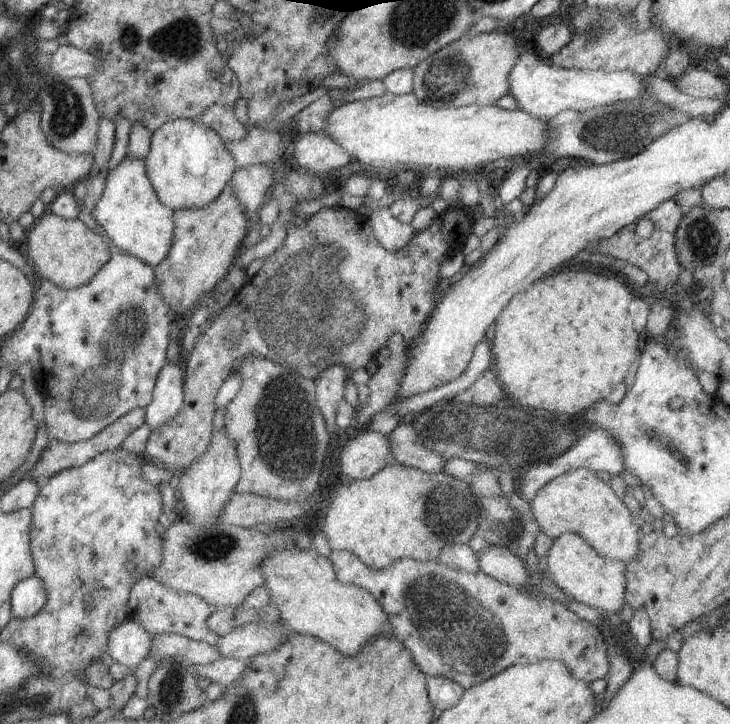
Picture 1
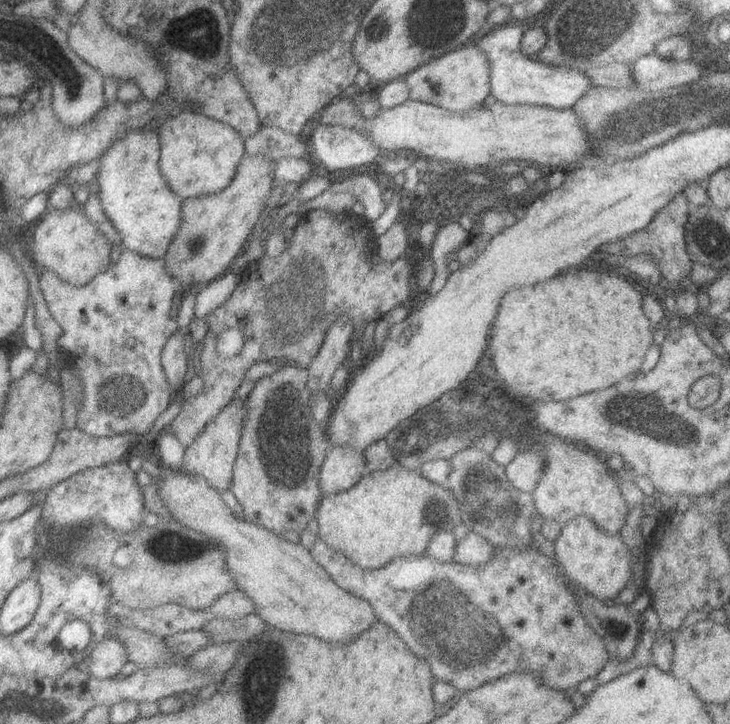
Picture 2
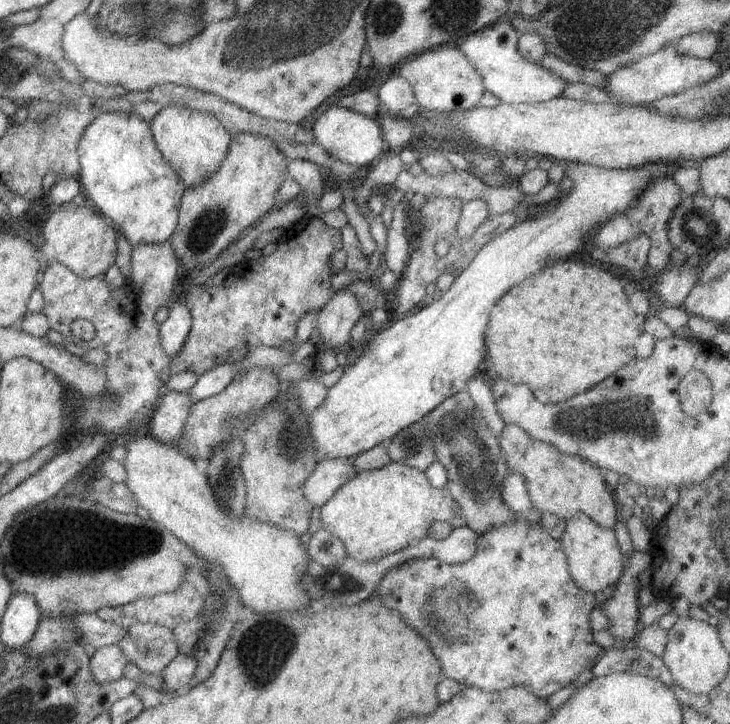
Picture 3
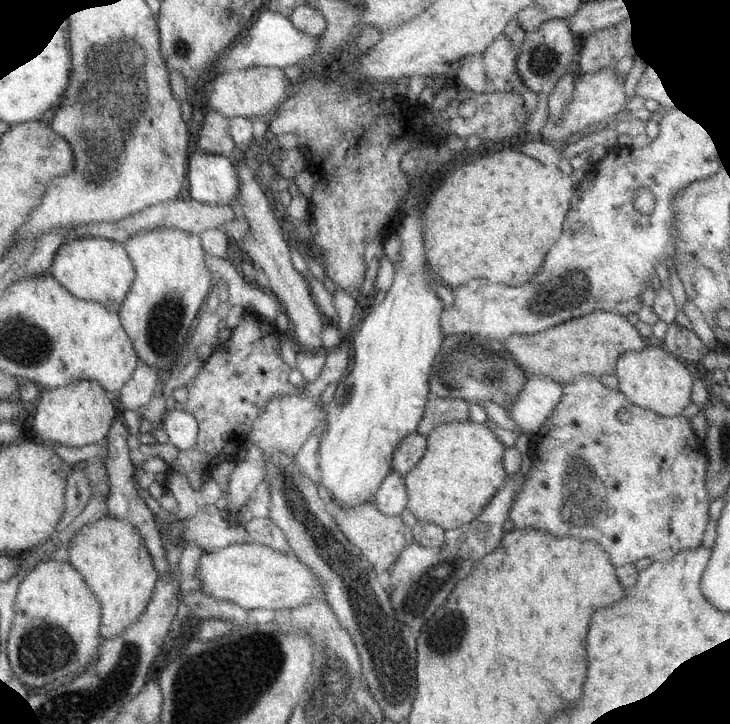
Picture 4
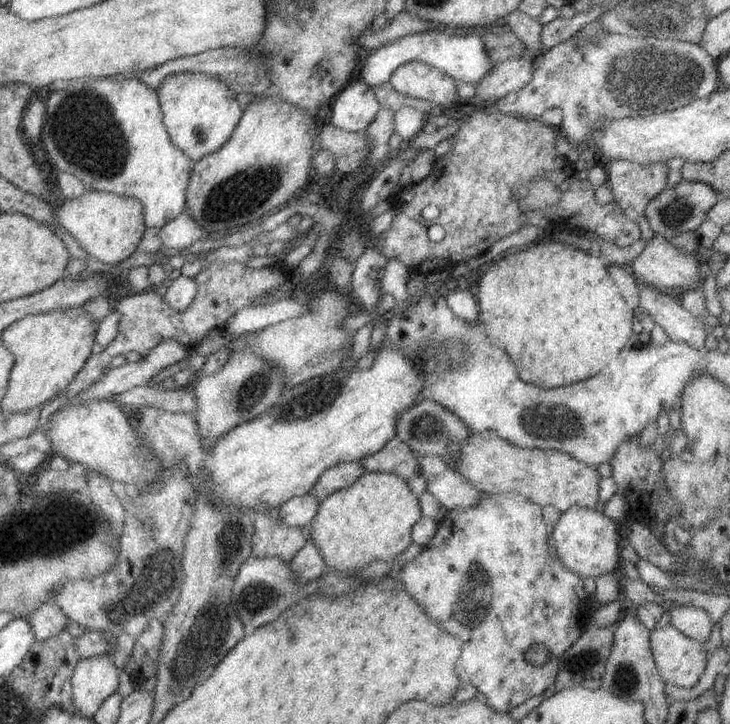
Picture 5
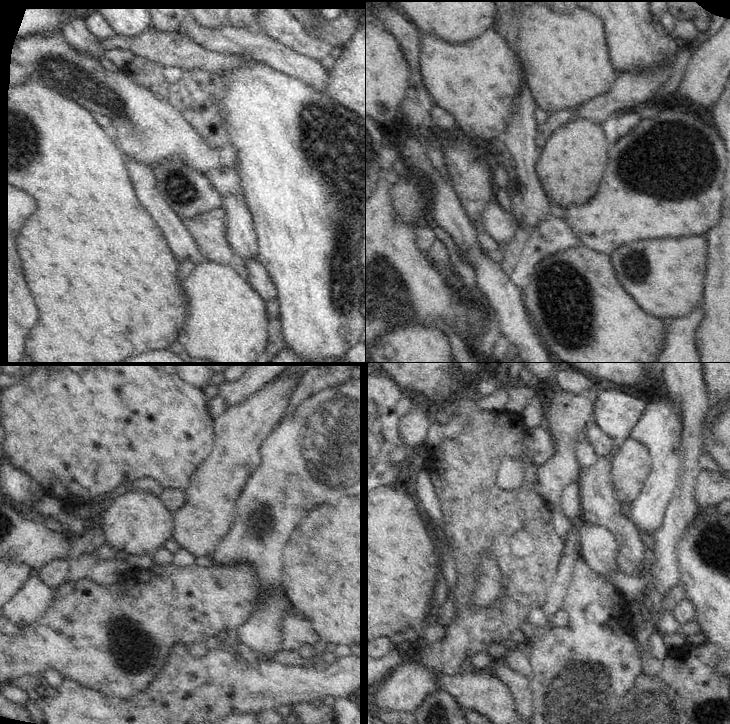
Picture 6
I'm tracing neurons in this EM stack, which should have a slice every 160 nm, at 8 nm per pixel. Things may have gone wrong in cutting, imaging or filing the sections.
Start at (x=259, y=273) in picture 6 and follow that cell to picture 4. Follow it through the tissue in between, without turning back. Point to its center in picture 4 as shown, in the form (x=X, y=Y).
(x=410, y=450)

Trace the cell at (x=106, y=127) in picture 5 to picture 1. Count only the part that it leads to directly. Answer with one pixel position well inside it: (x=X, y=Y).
(x=135, y=221)

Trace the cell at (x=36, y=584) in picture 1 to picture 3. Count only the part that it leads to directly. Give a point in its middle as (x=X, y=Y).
(x=19, y=623)

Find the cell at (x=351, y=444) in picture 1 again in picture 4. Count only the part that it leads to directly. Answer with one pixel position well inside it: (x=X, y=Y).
(x=390, y=499)

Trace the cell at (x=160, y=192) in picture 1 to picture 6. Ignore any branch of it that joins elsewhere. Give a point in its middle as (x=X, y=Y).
(x=665, y=276)

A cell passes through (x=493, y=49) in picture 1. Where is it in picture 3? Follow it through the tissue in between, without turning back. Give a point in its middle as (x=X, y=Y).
(x=443, y=80)

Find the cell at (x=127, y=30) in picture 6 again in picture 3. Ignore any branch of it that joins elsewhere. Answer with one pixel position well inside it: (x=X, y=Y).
(x=107, y=664)

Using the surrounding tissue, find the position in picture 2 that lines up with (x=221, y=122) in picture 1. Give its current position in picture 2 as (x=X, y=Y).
(x=232, y=121)

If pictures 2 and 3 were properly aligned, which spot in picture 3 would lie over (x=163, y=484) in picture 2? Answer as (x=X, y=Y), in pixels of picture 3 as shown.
(x=157, y=483)

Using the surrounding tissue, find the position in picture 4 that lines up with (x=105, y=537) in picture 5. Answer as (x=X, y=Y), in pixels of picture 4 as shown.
(x=269, y=663)

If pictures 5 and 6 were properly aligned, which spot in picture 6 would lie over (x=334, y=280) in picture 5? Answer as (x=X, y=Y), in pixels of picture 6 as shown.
(x=444, y=357)

